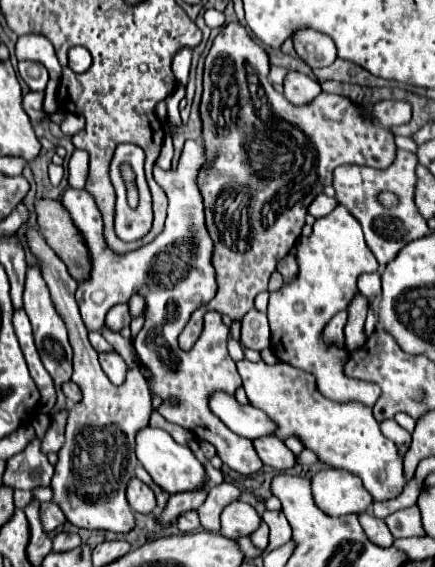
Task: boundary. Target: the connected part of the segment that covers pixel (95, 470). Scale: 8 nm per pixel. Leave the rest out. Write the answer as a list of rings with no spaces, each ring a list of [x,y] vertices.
[[[27,227],[25,237],[29,251],[37,261],[41,261],[41,273],[45,273],[45,283],[51,291],[53,303],[69,329],[69,341],[75,353],[71,379],[81,387],[83,393],[83,399],[69,409],[67,441],[59,449],[59,461],[55,465],[55,475],[51,481],[55,493],[53,501],[63,509],[67,521],[71,521],[75,527],[127,533],[133,529],[135,521],[125,499],[125,487],[135,475],[137,467],[135,435],[149,423],[151,415],[149,385],[139,369],[131,369],[125,383],[117,387],[105,377],[97,361],[97,353],[87,339],[87,329],[75,303],[77,281],[67,273],[65,263],[45,243],[35,227]]]

